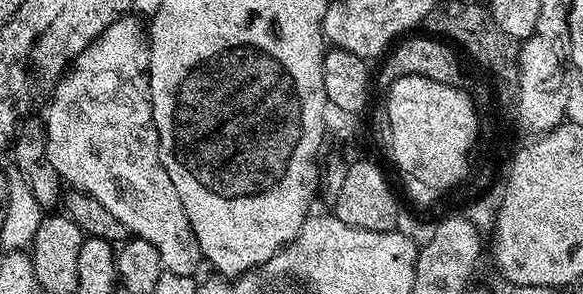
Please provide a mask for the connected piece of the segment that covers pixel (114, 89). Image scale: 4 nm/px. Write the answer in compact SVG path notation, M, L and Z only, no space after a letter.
M125 16L118 19L114 24L110 24L103 30L85 50L76 57L70 69L61 78L60 83L56 85L55 90L50 95L52 103L48 106L48 115L42 118L42 125L46 131L48 143L46 144L46 152L50 164L54 164L54 172L58 172L58 176L71 189L81 190L83 194L94 196L94 200L98 200L98 204L102 204L102 208L106 208L106 212L111 212L113 216L118 216L118 220L122 220L122 224L126 224L129 235L141 238L142 240L150 240L150 244L154 244L154 248L158 248L158 256L162 260L165 271L174 276L182 276L183 278L191 278L197 272L196 269L202 266L202 255L200 253L200 245L194 236L194 228L190 228L190 220L186 216L186 208L182 208L182 200L178 196L178 191L174 188L174 184L170 180L170 175L166 172L166 168L162 168L162 160L160 159L160 137L158 136L158 128L154 124L154 112L152 111L152 97L150 96L150 76L148 75L148 35L145 27L140 27L141 19L136 16Z

